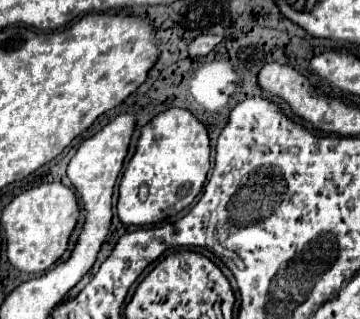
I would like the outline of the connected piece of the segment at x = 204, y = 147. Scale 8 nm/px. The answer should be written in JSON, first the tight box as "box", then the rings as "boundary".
{"box":[118,108,210,226],"boundary":[[[170,108],[166,112],[156,114],[146,126],[142,126],[136,152],[128,162],[128,168],[120,180],[120,196],[118,196],[118,218],[126,226],[150,226],[158,224],[170,216],[176,216],[180,210],[190,206],[196,194],[202,190],[206,174],[210,168],[210,138],[200,120],[196,120],[188,110]]]}

